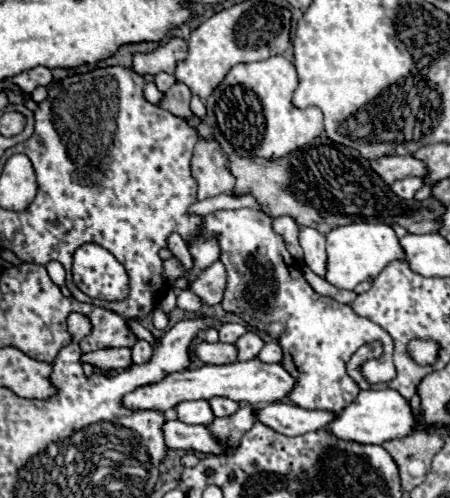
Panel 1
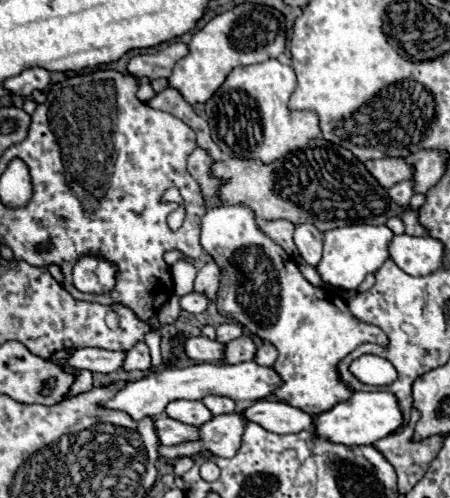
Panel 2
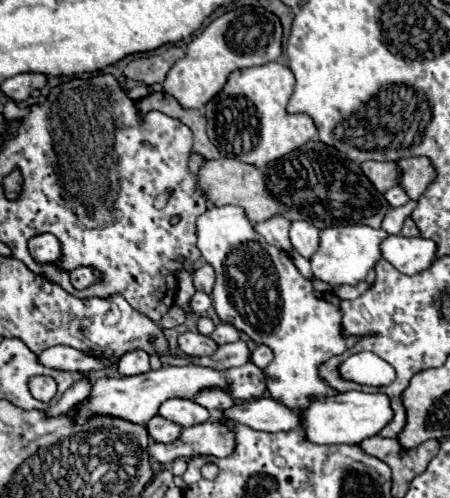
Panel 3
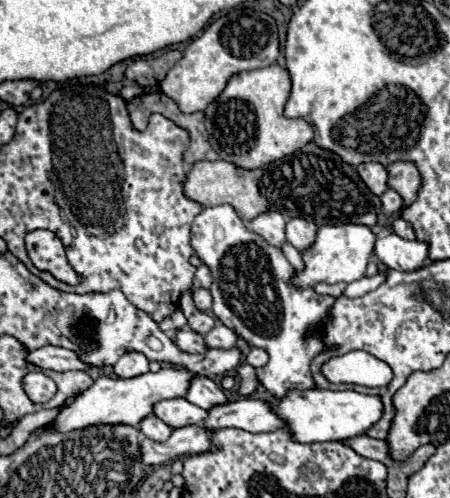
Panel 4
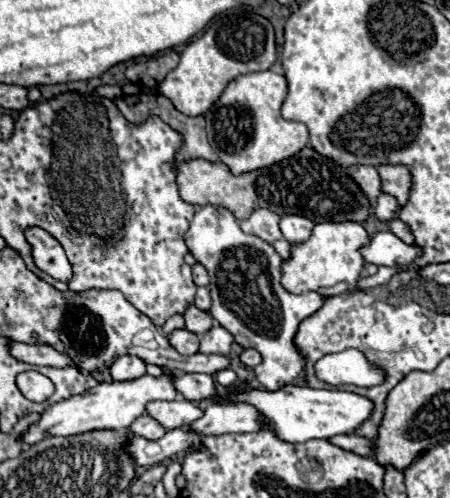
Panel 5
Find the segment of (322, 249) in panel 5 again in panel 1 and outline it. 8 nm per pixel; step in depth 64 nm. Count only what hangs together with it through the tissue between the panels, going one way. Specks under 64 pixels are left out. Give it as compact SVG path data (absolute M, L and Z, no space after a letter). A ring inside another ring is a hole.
M364 222L330 230L326 252L328 252L328 262L326 262L326 276L324 278L332 286L346 288L346 290L354 290L356 284L376 278L388 262L402 258L398 236L394 234L394 230L390 226L364 224Z

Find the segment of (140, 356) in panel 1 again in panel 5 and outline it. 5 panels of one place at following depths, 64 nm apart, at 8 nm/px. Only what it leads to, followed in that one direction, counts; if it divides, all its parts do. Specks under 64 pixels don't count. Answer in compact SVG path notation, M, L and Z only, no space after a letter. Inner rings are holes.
M120 356L112 366L110 374L114 382L124 382L124 380L136 380L146 374L146 364L136 358L136 356Z

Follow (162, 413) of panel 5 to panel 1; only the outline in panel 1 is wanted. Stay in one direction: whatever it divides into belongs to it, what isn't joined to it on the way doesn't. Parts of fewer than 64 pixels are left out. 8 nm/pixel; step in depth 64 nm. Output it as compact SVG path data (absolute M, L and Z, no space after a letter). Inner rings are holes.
M206 400L196 402L180 402L174 406L176 416L184 424L210 424L214 420L214 414L210 410L210 404Z

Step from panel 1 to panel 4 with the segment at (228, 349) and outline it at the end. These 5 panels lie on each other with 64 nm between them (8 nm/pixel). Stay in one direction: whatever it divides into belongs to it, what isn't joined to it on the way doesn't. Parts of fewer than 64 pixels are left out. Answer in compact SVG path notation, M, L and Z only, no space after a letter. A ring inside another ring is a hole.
M182 328L176 332L174 336L174 344L182 350L182 352L188 352L188 354L196 354L196 352L206 352L204 348L204 338L190 330L190 328Z

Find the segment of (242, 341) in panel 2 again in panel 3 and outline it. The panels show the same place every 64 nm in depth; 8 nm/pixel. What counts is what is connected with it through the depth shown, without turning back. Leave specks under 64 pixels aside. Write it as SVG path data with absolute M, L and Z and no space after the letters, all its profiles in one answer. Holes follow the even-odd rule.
M238 340L234 344L218 346L218 350L212 356L198 356L198 358L192 358L192 360L198 366L208 366L208 368L214 368L214 370L228 370L228 368L234 368L234 366L246 364L248 356L250 356L250 352L248 352L246 342Z

